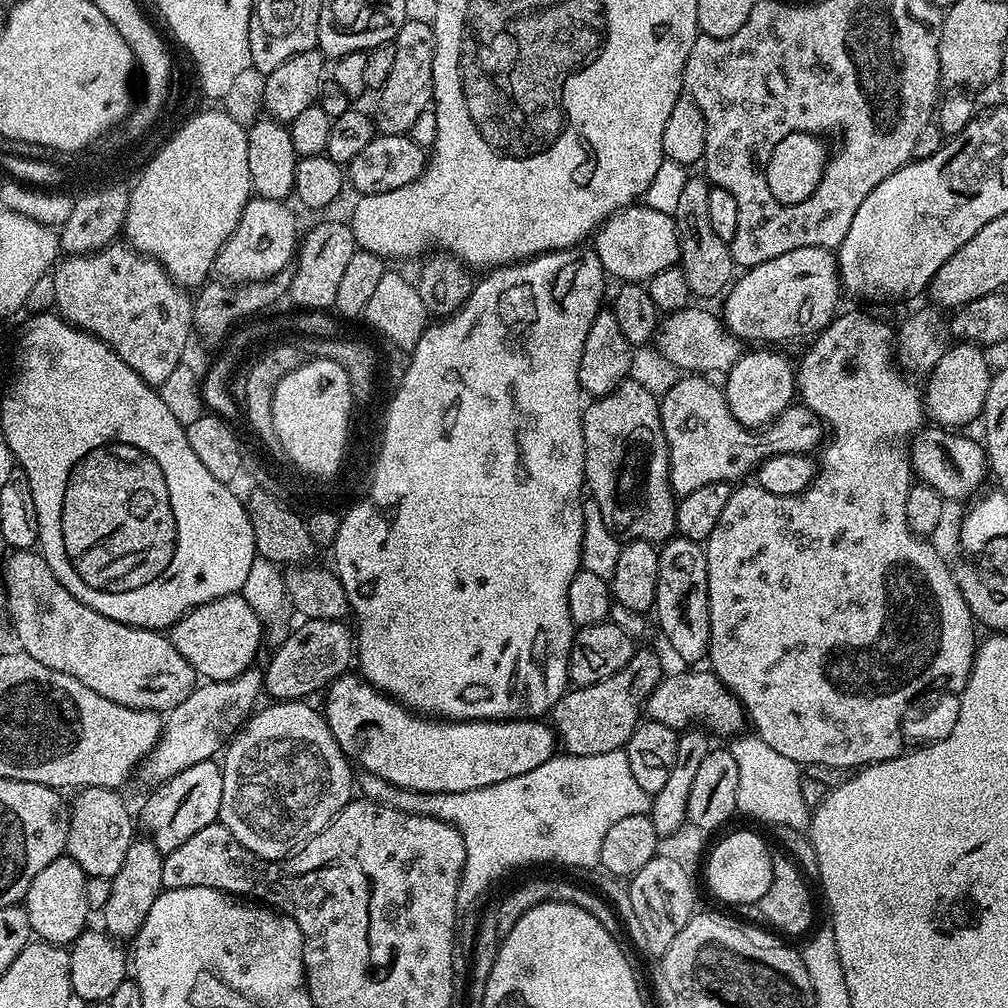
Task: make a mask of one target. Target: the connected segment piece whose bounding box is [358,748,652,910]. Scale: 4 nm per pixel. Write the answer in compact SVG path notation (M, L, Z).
M624 748L614 750L610 754L590 754L589 756L557 754L550 757L546 762L542 762L542 766L537 766L535 770L529 770L527 774L518 774L518 778L506 778L506 782L498 782L494 786L482 786L478 790L462 790L461 792L411 792L408 788L394 786L390 782L386 782L369 772L364 772L361 777L361 780L360 777L358 780L358 788L359 791L360 788L364 791L361 792L363 799L373 800L382 806L390 806L394 810L402 810L415 816L433 816L450 826L454 826L458 830L458 834L462 834L462 842L466 846L466 862L460 875L460 885L458 886L458 894L456 895L456 906L460 910L470 907L507 868L516 868L519 864L565 864L568 868L593 867L595 869L600 862L602 842L605 840L609 830L618 822L622 822L622 818L642 816L652 811L652 796L646 790L642 790L642 786L638 786L638 782L634 778L634 770L630 770L628 754Z

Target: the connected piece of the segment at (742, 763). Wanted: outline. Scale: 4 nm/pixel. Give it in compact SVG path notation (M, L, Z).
M755 734L735 737L727 745L727 750L734 754L734 763L738 766L736 812L752 820L773 820L773 825L790 826L790 830L807 833L810 828L810 803L804 797L805 781L802 779L801 765L766 746L766 742Z

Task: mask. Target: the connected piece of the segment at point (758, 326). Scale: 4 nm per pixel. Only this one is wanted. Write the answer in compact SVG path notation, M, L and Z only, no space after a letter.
M806 246L790 250L790 254L778 254L778 258L770 258L770 262L762 262L737 275L723 297L722 323L742 342L811 337L837 315L840 296L840 269L835 255L827 248Z

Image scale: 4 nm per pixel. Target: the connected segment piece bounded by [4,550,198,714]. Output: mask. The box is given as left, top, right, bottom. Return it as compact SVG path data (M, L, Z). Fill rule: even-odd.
M16 550L11 555L4 564L4 596L8 599L8 612L12 615L10 628L14 640L20 643L17 644L19 651L42 662L42 666L50 666L50 670L78 678L78 682L82 682L82 686L90 686L94 694L102 694L102 698L110 698L110 702L118 702L118 706L130 706L134 710L167 714L198 687L194 666L190 666L190 662L178 654L171 639L163 631L114 622L114 618L106 618L106 614L90 610L86 602L78 602L78 598L74 598L70 590L58 582L58 578L54 578L54 570L50 570L39 551Z

